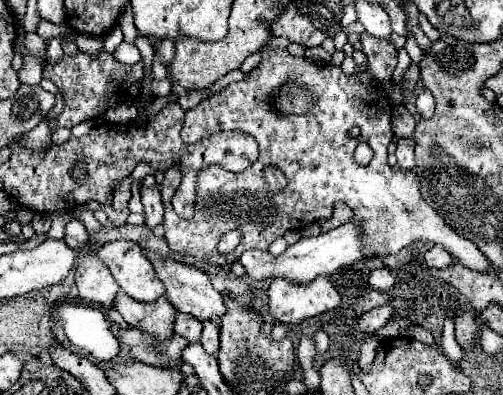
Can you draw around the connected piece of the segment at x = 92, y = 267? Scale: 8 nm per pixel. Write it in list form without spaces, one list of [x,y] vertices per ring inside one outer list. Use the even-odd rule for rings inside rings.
[[[94,251],[80,257],[76,267],[76,287],[78,287],[78,297],[84,303],[106,309],[114,307],[114,299],[120,291],[118,283],[112,279],[104,263],[96,259]]]

